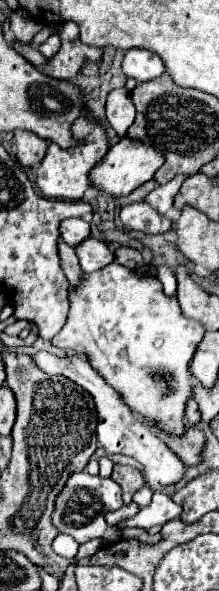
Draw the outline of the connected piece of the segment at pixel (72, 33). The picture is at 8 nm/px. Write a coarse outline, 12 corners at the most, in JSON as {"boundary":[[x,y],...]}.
{"boundary":[[75,22],[61,26],[63,46],[38,67],[48,76],[75,76],[85,60],[101,60],[103,50],[79,40]]}

